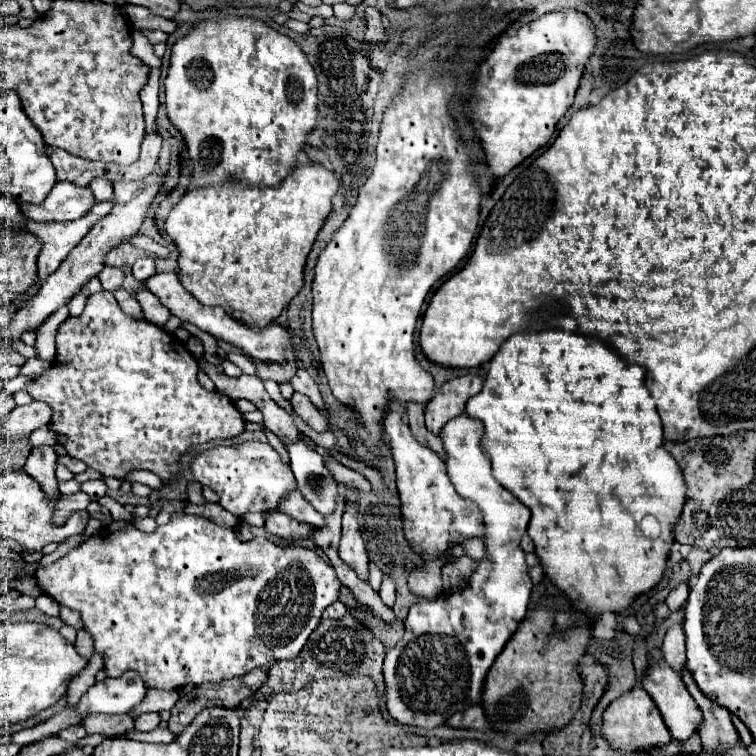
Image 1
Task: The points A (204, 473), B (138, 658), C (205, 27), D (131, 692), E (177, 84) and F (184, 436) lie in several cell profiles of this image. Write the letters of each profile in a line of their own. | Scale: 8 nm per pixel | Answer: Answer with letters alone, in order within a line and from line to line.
A
B
C E
D
F

